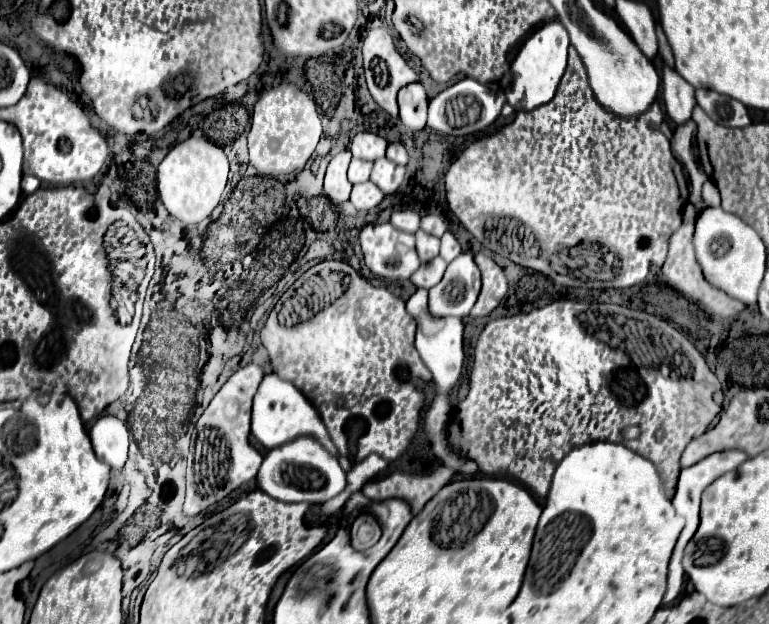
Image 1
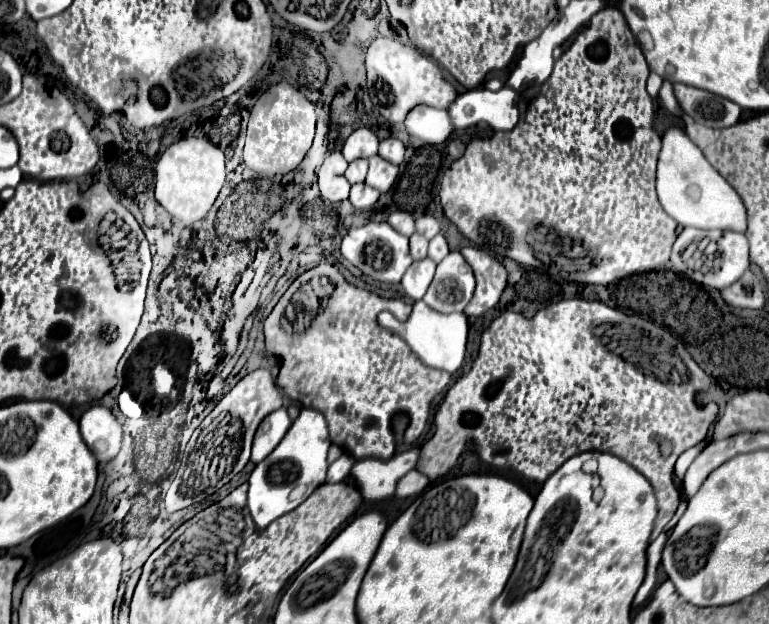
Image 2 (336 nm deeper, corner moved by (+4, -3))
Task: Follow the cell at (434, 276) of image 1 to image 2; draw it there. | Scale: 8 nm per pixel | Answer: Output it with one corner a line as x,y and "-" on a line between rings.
428,257
422,259
422,261
414,261
408,271
404,273
402,277
402,287
404,287
404,293
418,301
424,297
428,285
432,283
432,277
434,277
434,269
436,269
436,263
430,261

